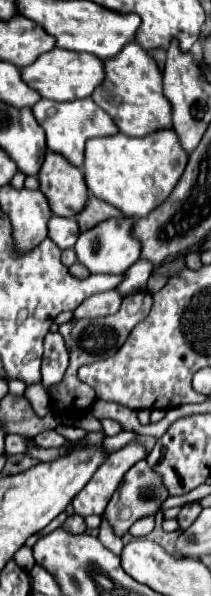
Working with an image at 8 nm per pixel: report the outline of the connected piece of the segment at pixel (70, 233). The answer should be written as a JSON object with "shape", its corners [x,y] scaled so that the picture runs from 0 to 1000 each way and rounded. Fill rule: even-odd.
{"shape":[[[242,362],[232,376],[232,399],[251,403],[251,409],[270,409],[289,419],[308,416],[346,416],[365,399],[374,399],[374,379],[346,366],[289,366],[289,362]]]}

